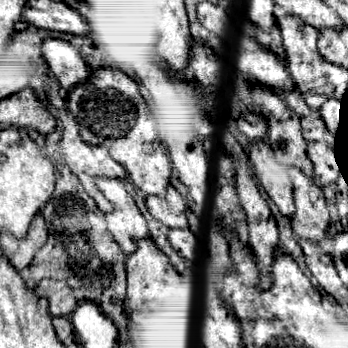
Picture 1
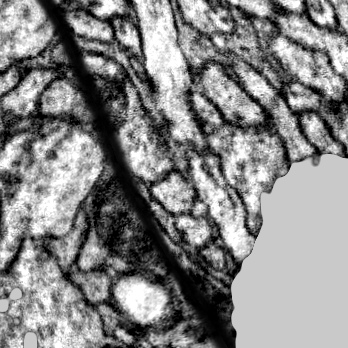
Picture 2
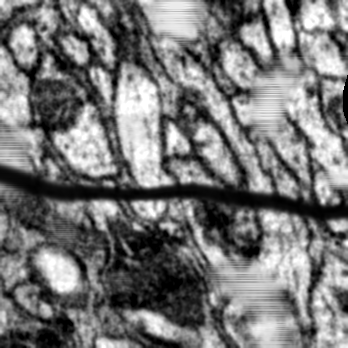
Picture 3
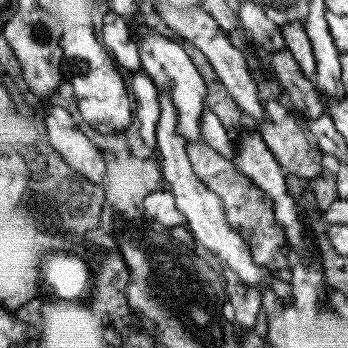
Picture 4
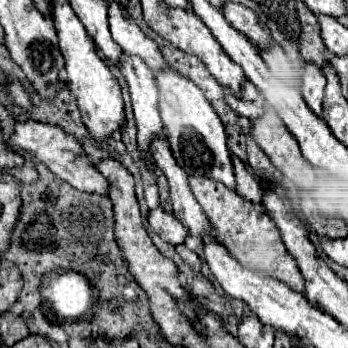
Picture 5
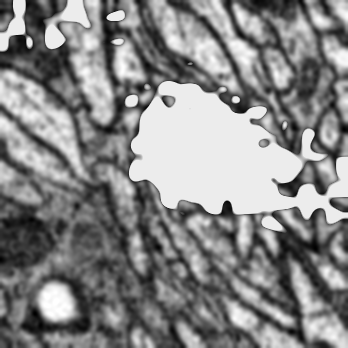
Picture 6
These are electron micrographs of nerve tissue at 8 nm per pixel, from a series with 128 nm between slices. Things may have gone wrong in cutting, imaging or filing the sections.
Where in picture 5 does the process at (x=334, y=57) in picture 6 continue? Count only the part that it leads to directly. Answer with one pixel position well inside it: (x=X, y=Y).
(x=340, y=40)

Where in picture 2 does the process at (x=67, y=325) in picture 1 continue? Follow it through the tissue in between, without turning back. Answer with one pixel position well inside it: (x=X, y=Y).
(x=110, y=317)

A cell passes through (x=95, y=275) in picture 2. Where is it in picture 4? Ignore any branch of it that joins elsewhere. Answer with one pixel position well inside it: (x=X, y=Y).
(x=13, y=291)

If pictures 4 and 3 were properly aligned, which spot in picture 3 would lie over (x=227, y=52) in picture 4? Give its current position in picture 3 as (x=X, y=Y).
(x=195, y=74)

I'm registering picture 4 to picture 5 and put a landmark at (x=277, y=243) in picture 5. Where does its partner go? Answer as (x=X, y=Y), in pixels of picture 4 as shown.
(x=266, y=226)

